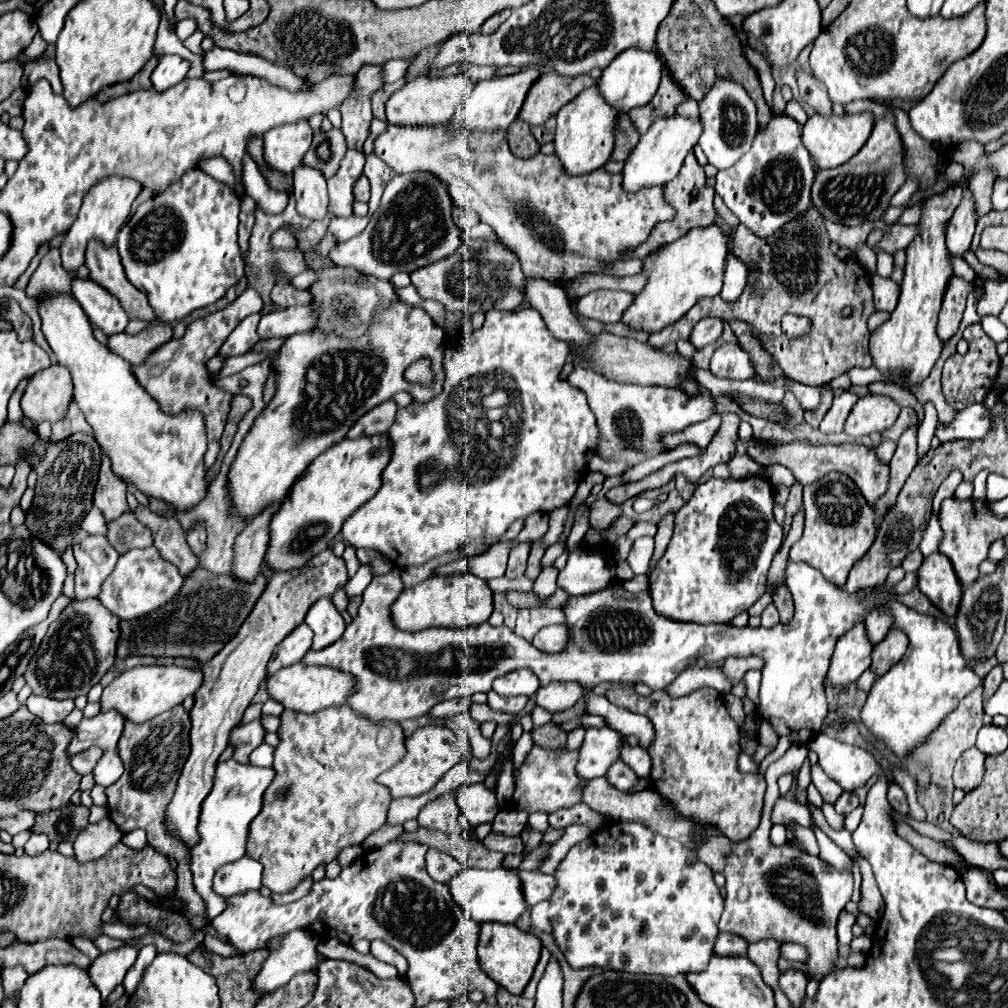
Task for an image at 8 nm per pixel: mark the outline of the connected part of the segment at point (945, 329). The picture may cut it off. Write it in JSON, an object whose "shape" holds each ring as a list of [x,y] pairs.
{"shape":[[[954,277],[950,281],[946,295],[944,295],[938,327],[936,327],[936,333],[938,333],[942,343],[948,343],[956,335],[958,325],[960,325],[962,315],[964,315],[964,309],[966,309],[966,297],[972,289],[974,289],[972,283],[960,279],[960,277]]]}

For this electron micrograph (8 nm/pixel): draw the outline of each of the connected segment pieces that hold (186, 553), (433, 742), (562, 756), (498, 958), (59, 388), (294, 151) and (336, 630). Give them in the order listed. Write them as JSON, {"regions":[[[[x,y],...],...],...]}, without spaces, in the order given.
{"regions":[[[[142,505],[138,507],[134,515],[138,517],[138,521],[142,521],[146,527],[152,529],[154,547],[160,551],[164,559],[168,559],[170,563],[178,567],[182,577],[188,577],[198,567],[198,557],[192,555],[186,543],[186,533],[182,531],[180,523],[174,517],[164,519]]],[[[426,725],[418,731],[414,731],[412,737],[406,739],[406,757],[394,765],[390,771],[378,775],[378,783],[386,785],[390,789],[390,795],[396,797],[416,797],[426,791],[430,791],[448,769],[452,769],[458,761],[466,755],[466,745],[458,741],[458,737],[442,725]]],[[[534,745],[528,759],[524,761],[522,769],[516,775],[518,781],[516,781],[512,805],[516,809],[528,809],[530,813],[534,813],[534,811],[552,813],[560,807],[570,807],[574,803],[580,803],[582,797],[580,797],[578,783],[582,783],[582,779],[574,771],[576,755],[578,755],[578,751],[564,751],[564,749],[548,751],[548,749]]],[[[484,923],[480,931],[480,943],[478,943],[478,957],[480,967],[506,991],[512,995],[522,995],[524,987],[532,979],[534,967],[540,959],[540,939],[532,933],[520,931],[516,925],[502,925],[502,923]]],[[[50,365],[46,371],[34,375],[22,395],[20,407],[26,419],[34,423],[64,419],[72,401],[72,379],[64,365]]],[[[296,121],[282,127],[274,127],[262,135],[264,161],[270,169],[280,173],[292,173],[302,163],[304,153],[312,143],[312,129],[308,121]]],[[[320,599],[316,601],[304,623],[314,631],[314,643],[312,643],[312,651],[318,651],[318,649],[324,649],[328,645],[332,645],[336,639],[340,639],[340,635],[344,633],[344,619],[342,615],[334,609],[332,605],[332,599]]]]}

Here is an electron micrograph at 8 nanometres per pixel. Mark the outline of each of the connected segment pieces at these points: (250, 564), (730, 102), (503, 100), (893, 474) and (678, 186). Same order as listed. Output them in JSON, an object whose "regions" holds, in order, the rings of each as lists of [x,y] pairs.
{"regions":[[[[282,501],[270,503],[264,511],[260,511],[260,515],[256,515],[246,529],[240,533],[240,537],[236,539],[234,545],[234,567],[232,567],[232,575],[244,581],[252,581],[258,571],[260,571],[260,563],[264,559],[266,547],[268,547],[268,539],[270,539],[270,519],[274,515],[274,511],[280,509]]],[[[716,79],[716,85],[700,101],[700,117],[704,131],[698,145],[702,147],[708,163],[718,171],[732,167],[732,163],[736,163],[736,159],[740,159],[750,149],[752,139],[758,131],[756,105],[748,97],[748,93],[732,79]]],[[[528,67],[528,69],[522,69],[520,73],[514,73],[514,75],[508,75],[508,77],[492,77],[492,79],[486,79],[486,81],[480,81],[474,85],[474,91],[472,95],[468,97],[468,101],[456,109],[454,117],[452,117],[452,127],[458,129],[458,127],[470,127],[472,131],[474,129],[482,129],[482,131],[492,131],[492,129],[508,129],[512,121],[518,119],[518,113],[520,113],[520,107],[532,87],[532,83],[542,75],[540,69],[536,67]]],[[[916,427],[904,431],[904,435],[898,441],[898,449],[896,449],[892,461],[890,461],[888,489],[874,505],[874,511],[876,511],[876,517],[878,517],[876,527],[880,525],[884,511],[888,511],[888,507],[892,507],[892,503],[896,503],[896,495],[904,487],[904,481],[908,479],[908,475],[912,473],[912,469],[916,465],[916,431],[918,431]]],[[[690,153],[680,169],[680,173],[676,175],[676,179],[672,179],[668,185],[664,185],[664,195],[666,195],[666,201],[670,205],[674,205],[676,209],[676,217],[668,223],[658,223],[654,227],[654,231],[650,233],[650,237],[646,239],[646,243],[642,243],[636,251],[632,251],[630,259],[632,257],[638,257],[638,259],[646,259],[648,255],[652,255],[652,251],[658,251],[660,247],[668,245],[668,243],[674,243],[676,239],[680,239],[682,235],[686,235],[690,229],[694,227],[704,227],[704,225],[712,225],[714,223],[714,217],[716,217],[716,211],[712,207],[712,201],[714,201],[714,191],[706,187],[706,175],[704,175],[704,169],[698,165],[696,157]]]]}

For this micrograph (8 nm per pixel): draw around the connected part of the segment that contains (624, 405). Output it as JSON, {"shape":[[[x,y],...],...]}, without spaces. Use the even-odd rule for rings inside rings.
{"shape":[[[574,357],[574,371],[568,375],[572,387],[580,389],[588,397],[588,405],[596,415],[600,427],[600,455],[608,461],[626,461],[630,467],[638,465],[660,453],[660,435],[678,433],[686,427],[708,419],[714,413],[710,391],[702,391],[698,397],[688,397],[680,389],[642,387],[634,383],[616,383],[606,379],[600,371],[582,365],[582,357]]]}

